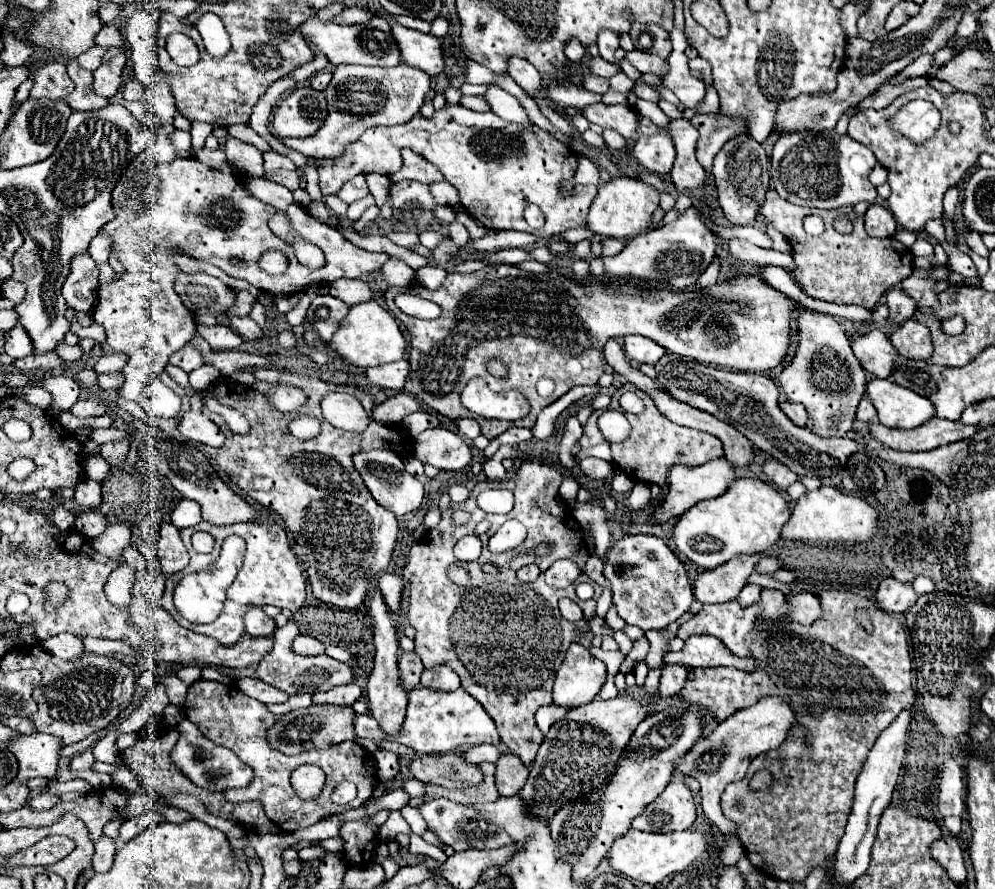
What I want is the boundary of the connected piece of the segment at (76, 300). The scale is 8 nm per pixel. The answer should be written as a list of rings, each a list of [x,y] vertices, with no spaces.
[[[89,252],[77,254],[71,260],[71,274],[67,274],[61,294],[73,310],[85,314],[93,312],[97,304],[97,290],[99,290],[97,276],[99,276],[99,268],[95,260],[89,256]]]

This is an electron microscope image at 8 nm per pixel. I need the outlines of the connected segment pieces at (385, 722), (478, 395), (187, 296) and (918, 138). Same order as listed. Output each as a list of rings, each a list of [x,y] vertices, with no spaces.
[[[379,590],[375,592],[375,596],[371,598],[371,606],[369,606],[369,616],[373,622],[373,642],[375,642],[375,666],[373,672],[367,680],[367,700],[369,700],[369,712],[371,716],[381,724],[381,728],[395,736],[403,724],[405,718],[405,706],[407,706],[407,692],[403,690],[403,686],[399,686],[399,668],[397,668],[397,660],[399,660],[399,644],[397,644],[397,634],[395,634],[395,626],[393,620],[387,612],[387,606],[379,594]]]
[[[473,378],[461,392],[461,400],[465,408],[477,412],[485,418],[499,420],[519,420],[529,412],[529,402],[521,392],[511,390],[507,394],[495,394],[489,390],[483,378]]]
[[[179,272],[175,292],[193,314],[219,316],[235,304],[235,292],[227,288],[219,278],[207,274],[191,276]]]
[[[913,100],[891,118],[891,126],[913,142],[925,142],[937,132],[939,120],[939,110],[931,102]]]

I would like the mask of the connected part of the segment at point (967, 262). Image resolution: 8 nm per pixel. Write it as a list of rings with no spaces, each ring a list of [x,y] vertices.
[[[941,242],[941,246],[945,248],[945,252],[949,256],[949,262],[951,262],[951,268],[955,272],[959,272],[963,276],[969,276],[969,278],[975,278],[977,276],[977,268],[975,268],[973,260],[967,254],[959,252],[957,246],[955,244],[949,244],[949,242]]]

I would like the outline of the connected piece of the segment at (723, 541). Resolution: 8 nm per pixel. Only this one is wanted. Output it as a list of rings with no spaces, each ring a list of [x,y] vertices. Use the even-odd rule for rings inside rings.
[[[737,478],[719,498],[695,504],[679,516],[673,528],[677,550],[701,568],[717,568],[735,554],[765,552],[781,534],[783,524],[789,520],[791,510],[787,500],[767,482],[755,478]]]

